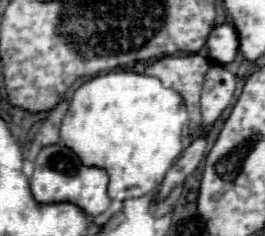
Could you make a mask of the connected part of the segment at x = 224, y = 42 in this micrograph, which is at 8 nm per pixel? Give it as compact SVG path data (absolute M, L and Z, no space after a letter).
M220 24L214 26L214 30L208 36L208 54L214 62L228 64L234 60L238 52L238 34L232 24Z

